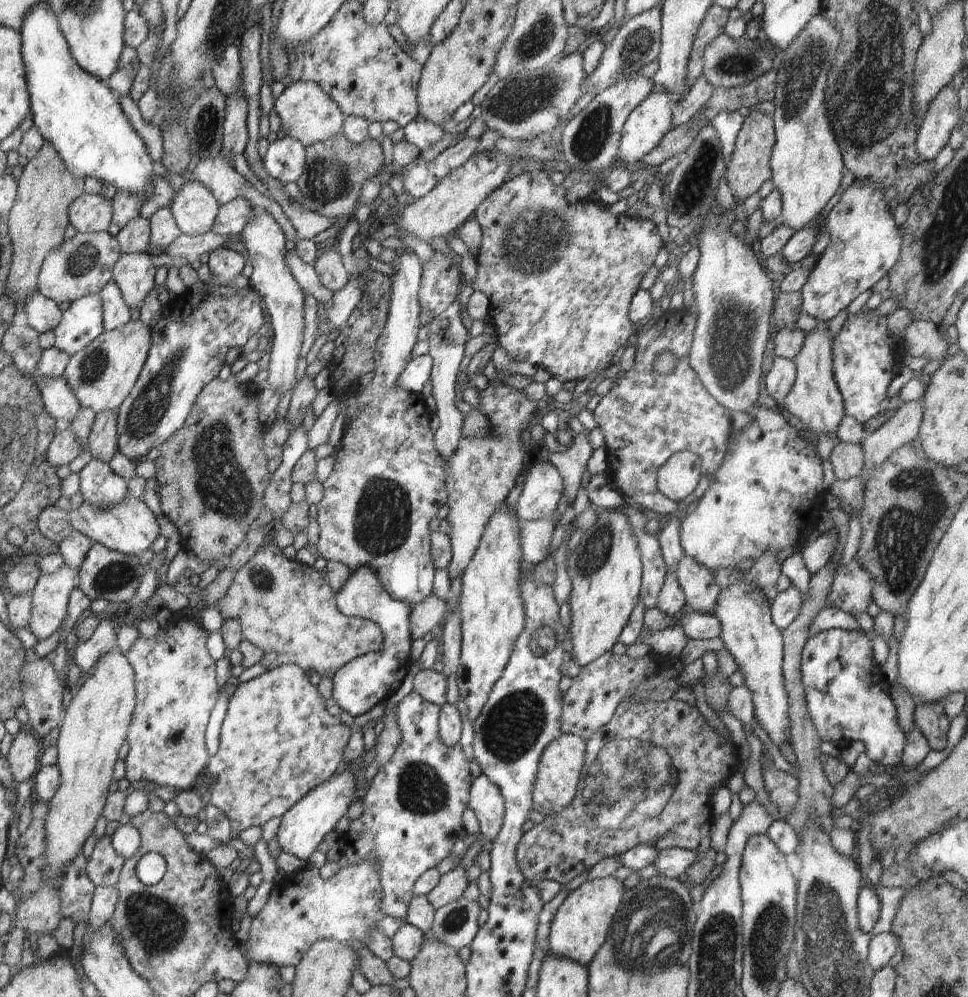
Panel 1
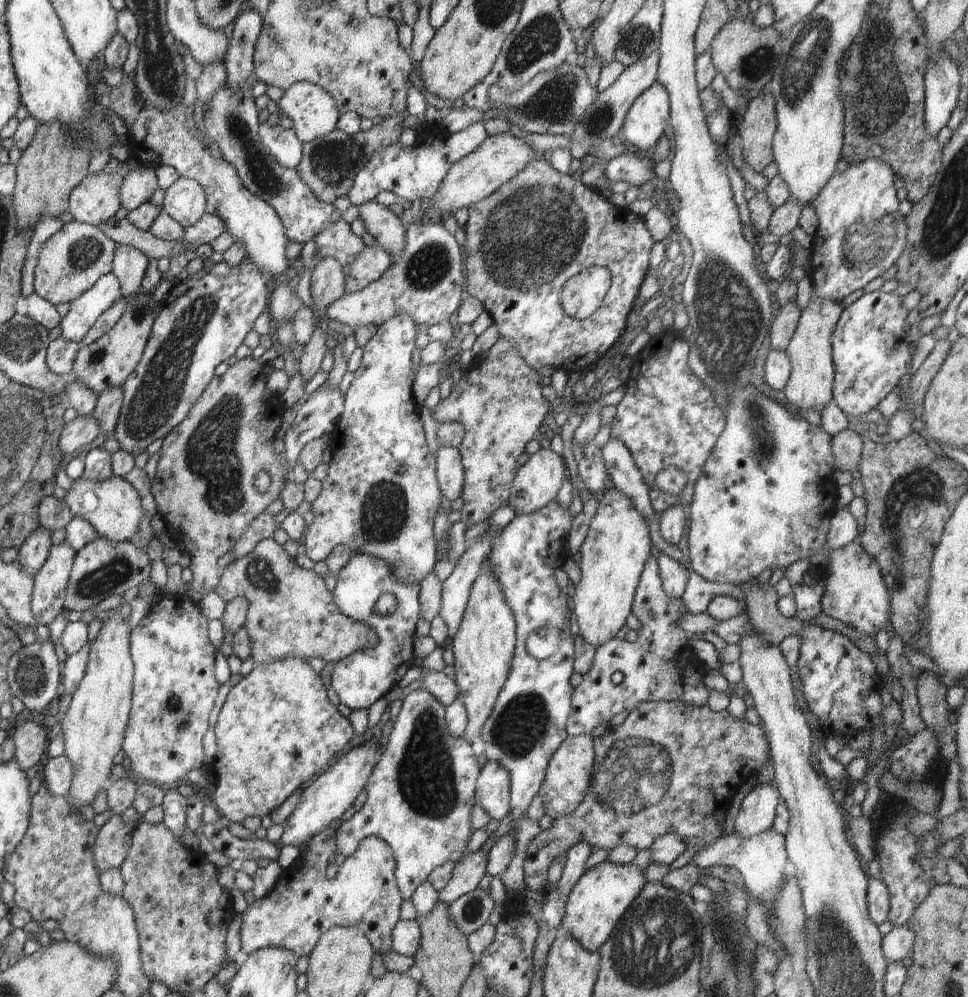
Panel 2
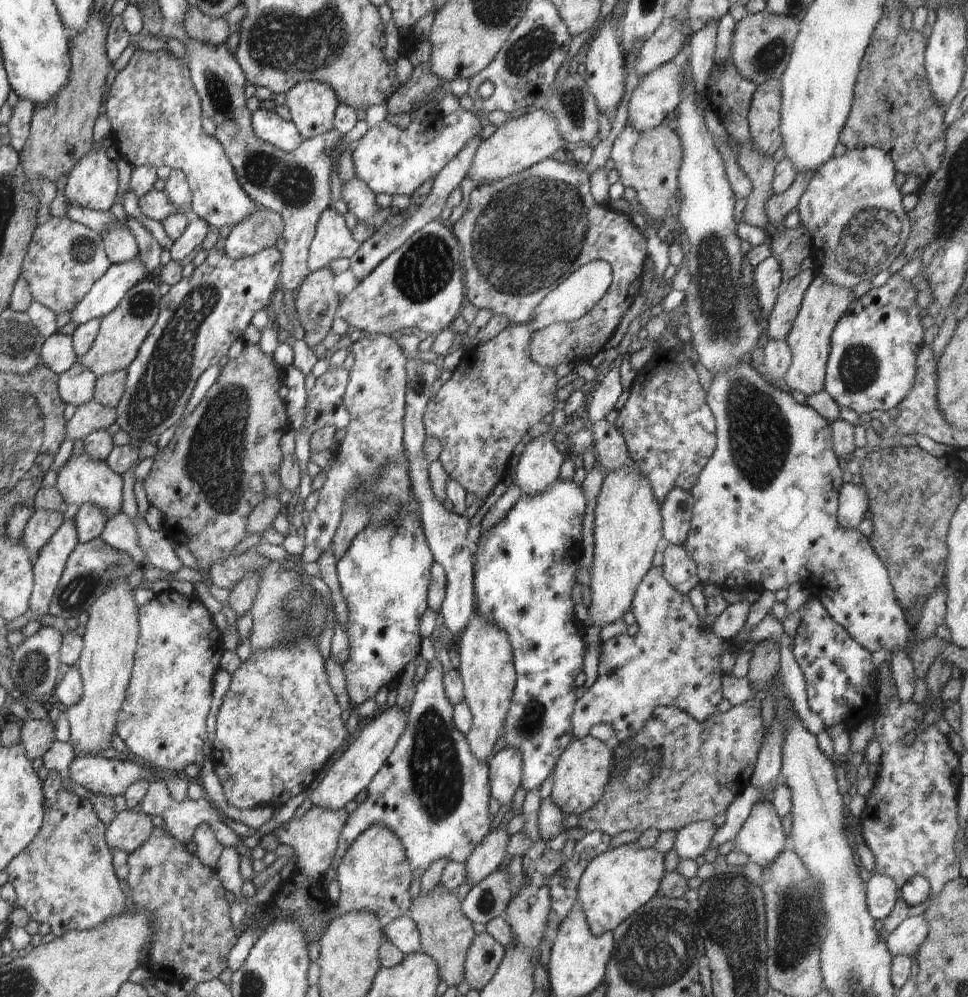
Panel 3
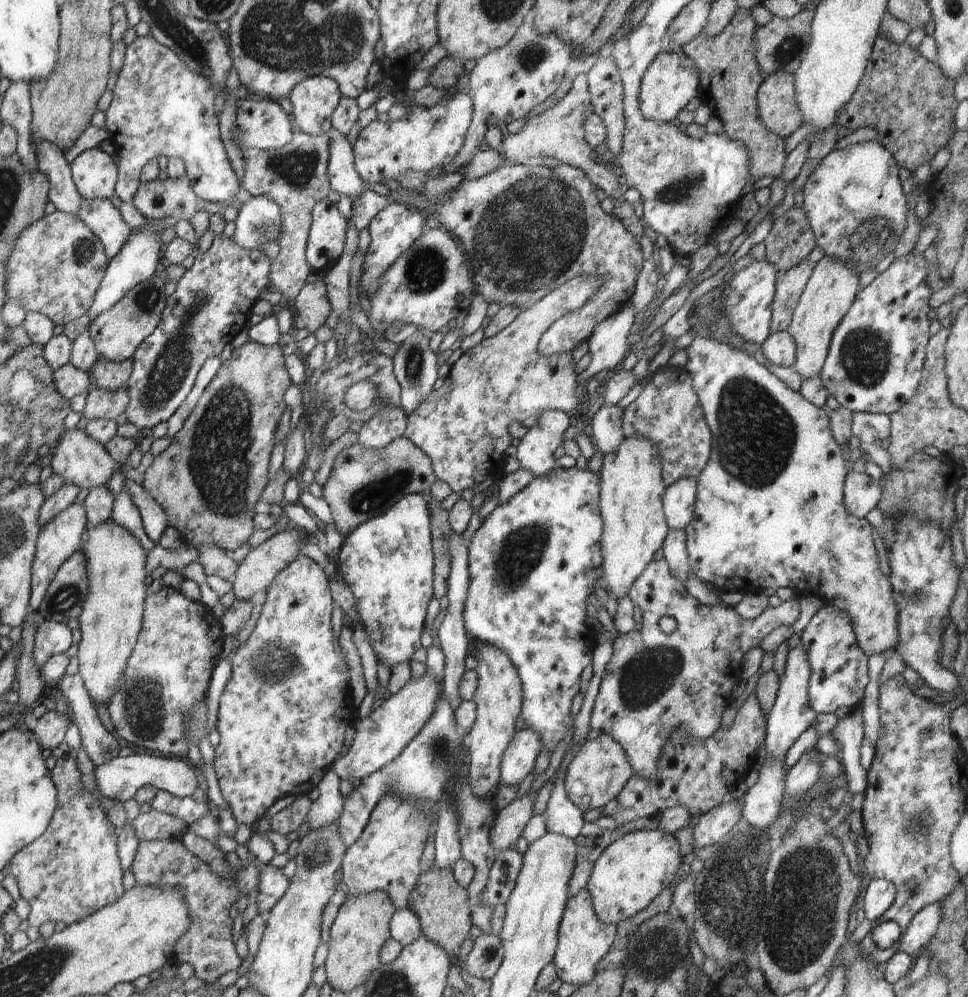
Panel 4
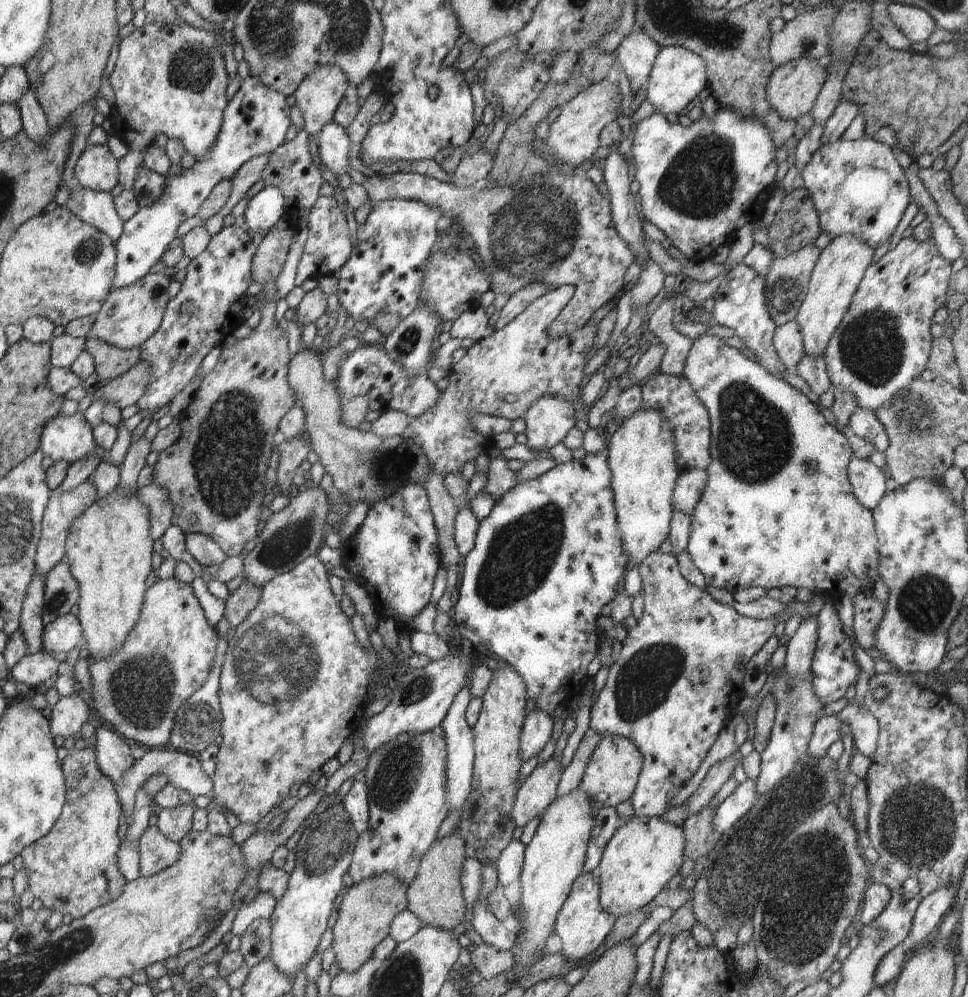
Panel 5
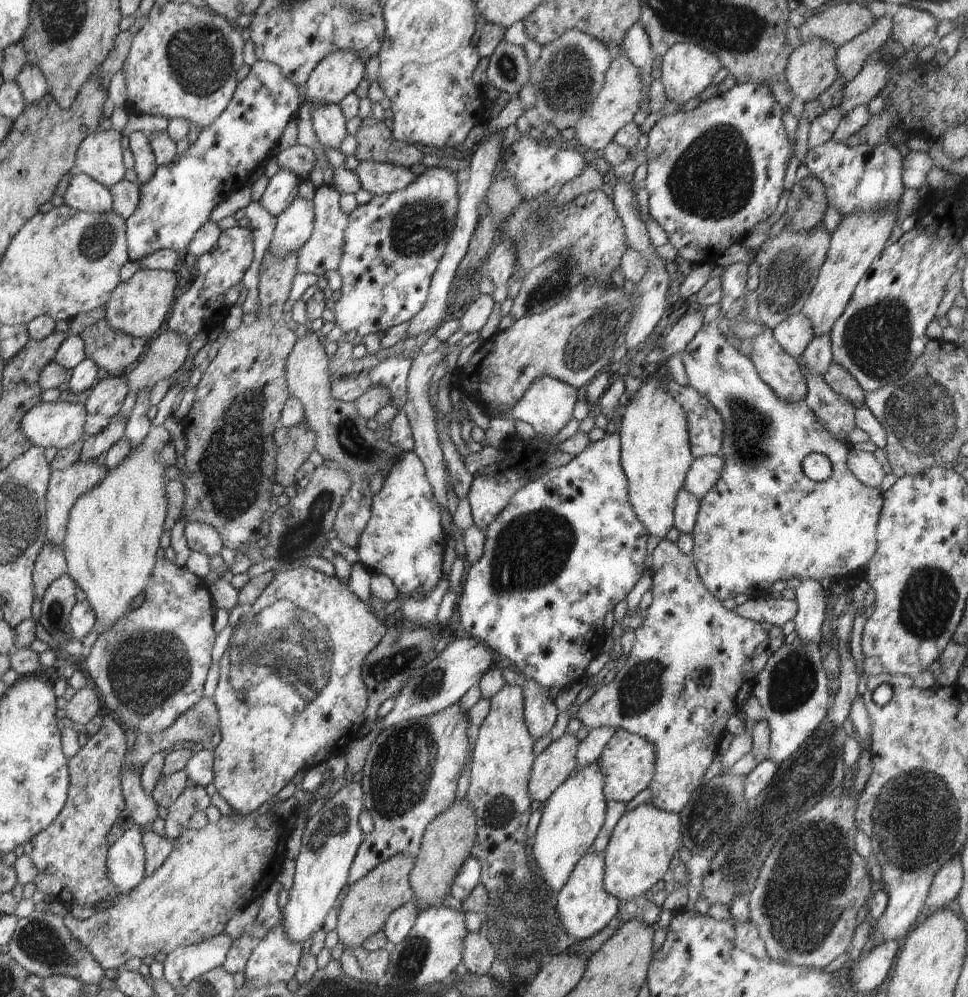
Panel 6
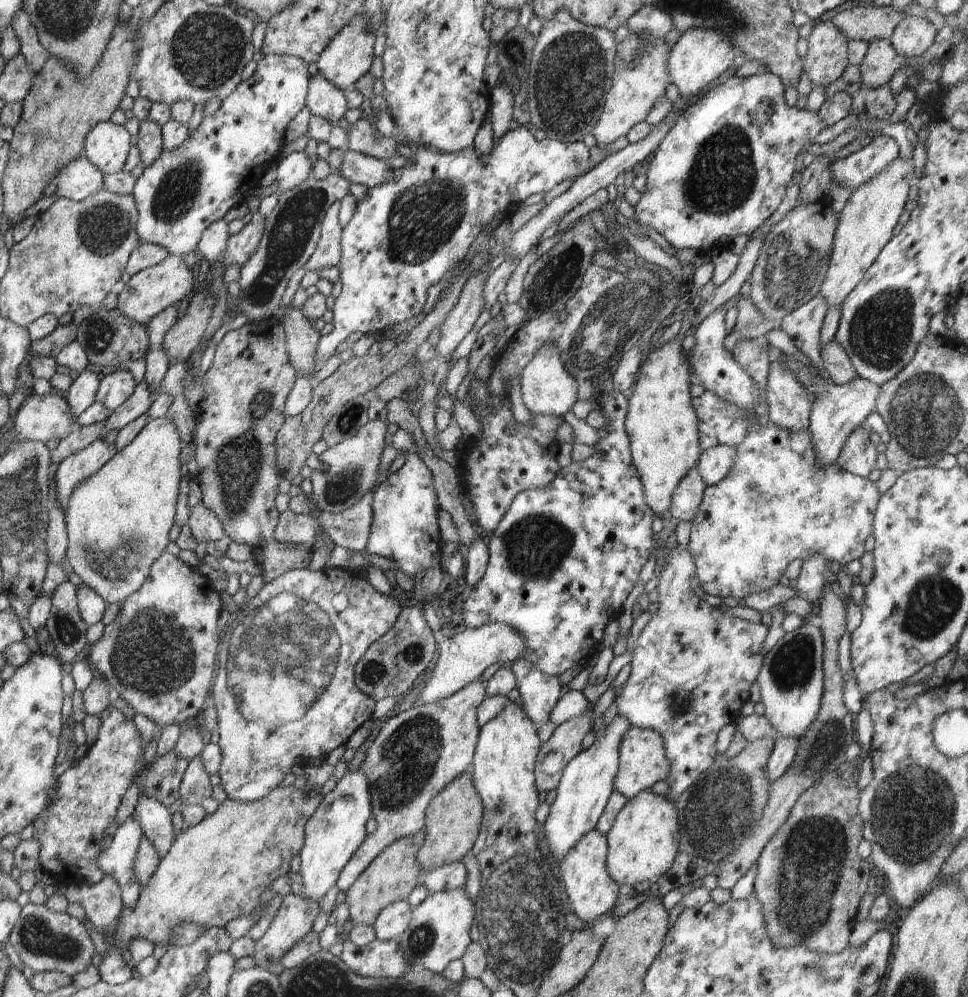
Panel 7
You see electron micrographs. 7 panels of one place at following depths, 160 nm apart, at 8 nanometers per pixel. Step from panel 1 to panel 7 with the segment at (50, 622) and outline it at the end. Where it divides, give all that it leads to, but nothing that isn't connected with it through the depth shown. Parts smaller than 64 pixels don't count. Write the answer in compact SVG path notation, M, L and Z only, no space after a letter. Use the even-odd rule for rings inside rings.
M97 439L90 446L86 446L80 452L74 452L72 456L64 458L54 472L54 484L56 484L56 498L60 508L66 514L68 502L74 488L94 476L106 462L112 460L117 454L115 444L108 444L104 439Z

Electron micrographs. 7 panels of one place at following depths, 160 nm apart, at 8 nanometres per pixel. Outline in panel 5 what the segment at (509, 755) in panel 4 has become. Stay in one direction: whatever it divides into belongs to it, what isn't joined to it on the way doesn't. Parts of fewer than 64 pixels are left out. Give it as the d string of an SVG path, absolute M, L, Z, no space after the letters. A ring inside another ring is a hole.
M534 710L525 716L520 732L520 758L522 762L538 756L553 735L553 718L542 710Z

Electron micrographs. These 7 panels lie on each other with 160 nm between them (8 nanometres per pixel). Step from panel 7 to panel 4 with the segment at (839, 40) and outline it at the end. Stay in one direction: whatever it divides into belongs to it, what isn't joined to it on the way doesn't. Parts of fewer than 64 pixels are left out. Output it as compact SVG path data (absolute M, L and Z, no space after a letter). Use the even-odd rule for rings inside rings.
M776 72L764 78L757 91L757 110L762 125L784 140L802 124L796 101L795 74Z

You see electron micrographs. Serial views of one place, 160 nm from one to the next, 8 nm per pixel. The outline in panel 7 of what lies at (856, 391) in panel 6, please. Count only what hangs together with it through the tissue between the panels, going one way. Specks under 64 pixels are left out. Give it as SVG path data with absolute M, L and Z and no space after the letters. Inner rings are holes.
M832 341L821 350L823 367L830 375L835 385L844 385L856 378L850 358L840 348L838 342Z

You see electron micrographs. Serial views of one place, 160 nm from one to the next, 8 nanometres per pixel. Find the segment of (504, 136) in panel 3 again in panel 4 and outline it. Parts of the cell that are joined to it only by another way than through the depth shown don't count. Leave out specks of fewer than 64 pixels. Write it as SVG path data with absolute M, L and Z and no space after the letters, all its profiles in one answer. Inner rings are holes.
M578 75L575 83L572 84L572 89L560 102L529 120L525 127L516 134L509 133L509 135L503 136L500 143L498 143L501 148L496 151L501 154L504 160L508 160L510 165L525 165L529 162L539 162L545 157L550 157L556 158L559 163L580 168L592 184L604 190L606 195L612 198L612 202L614 203L612 215L618 218L618 220L622 220L624 228L639 242L640 238L645 236L643 222L636 216L633 206L625 200L622 192L620 192L621 186L617 180L618 172L609 165L602 166L596 164L592 159L595 149L586 143L584 124L588 116L592 114L594 113L587 84L587 76Z

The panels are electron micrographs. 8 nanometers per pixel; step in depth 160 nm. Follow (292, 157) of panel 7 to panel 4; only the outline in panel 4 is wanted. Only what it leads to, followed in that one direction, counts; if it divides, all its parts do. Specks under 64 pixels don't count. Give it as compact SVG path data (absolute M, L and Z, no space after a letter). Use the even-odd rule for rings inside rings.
M252 196L239 206L232 240L248 252L261 250L267 242L277 241L283 226L280 208L268 196Z

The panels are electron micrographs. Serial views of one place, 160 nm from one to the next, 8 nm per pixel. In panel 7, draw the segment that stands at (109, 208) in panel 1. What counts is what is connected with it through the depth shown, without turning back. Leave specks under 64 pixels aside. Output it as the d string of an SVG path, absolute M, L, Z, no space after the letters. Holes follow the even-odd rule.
M106 121L96 124L88 132L82 156L88 158L103 175L112 175L124 169L130 148L130 134L124 125Z

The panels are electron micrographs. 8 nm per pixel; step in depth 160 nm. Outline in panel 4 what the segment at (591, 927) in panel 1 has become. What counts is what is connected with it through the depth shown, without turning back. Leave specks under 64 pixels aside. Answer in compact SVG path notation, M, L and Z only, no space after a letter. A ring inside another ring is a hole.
M663 829L634 831L623 837L616 837L596 860L585 887L590 892L594 913L600 923L617 926L645 910L666 888L674 885L675 876L683 864L682 857L676 838Z

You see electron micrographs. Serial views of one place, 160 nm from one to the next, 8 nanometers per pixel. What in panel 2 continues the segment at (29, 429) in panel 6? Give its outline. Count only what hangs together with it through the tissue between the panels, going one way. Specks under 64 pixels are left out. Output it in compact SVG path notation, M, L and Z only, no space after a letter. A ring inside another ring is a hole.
M112 475L104 480L90 480L80 477L74 479L64 497L73 515L86 519L98 532L100 537L115 543L131 542L131 538L139 533L138 524L144 516L141 498L135 488L124 477Z

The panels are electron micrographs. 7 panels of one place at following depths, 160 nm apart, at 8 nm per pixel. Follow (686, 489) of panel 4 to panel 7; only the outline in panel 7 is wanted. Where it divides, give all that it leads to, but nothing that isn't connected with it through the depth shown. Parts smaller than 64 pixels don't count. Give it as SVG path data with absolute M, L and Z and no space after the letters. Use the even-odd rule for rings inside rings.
M714 446L703 450L698 458L696 470L706 486L714 486L730 473L736 463L736 447Z

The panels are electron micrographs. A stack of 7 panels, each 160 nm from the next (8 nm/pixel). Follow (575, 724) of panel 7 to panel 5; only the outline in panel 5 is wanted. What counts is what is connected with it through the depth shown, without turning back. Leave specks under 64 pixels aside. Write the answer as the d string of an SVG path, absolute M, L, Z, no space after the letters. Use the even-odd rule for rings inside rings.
M560 755L546 760L521 784L510 812L514 828L526 826L534 817L540 818L561 793L558 787L563 774L560 761Z

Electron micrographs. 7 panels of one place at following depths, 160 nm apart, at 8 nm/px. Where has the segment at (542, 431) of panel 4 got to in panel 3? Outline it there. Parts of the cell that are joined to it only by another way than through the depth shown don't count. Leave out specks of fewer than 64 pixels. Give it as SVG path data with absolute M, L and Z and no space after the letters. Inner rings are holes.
M557 407L553 412L554 422L550 426L554 434L544 434L526 444L526 450L518 460L516 474L509 479L518 486L520 496L542 494L560 477L566 455L559 452L552 440L556 433L563 430L566 422L562 407Z

